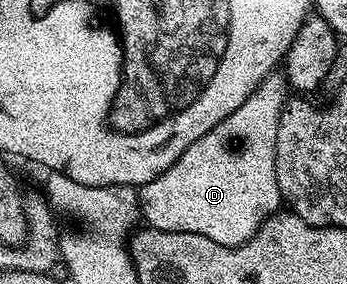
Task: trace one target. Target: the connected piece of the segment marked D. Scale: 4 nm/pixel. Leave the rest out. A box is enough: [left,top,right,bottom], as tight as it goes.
[137,71,289,245]

